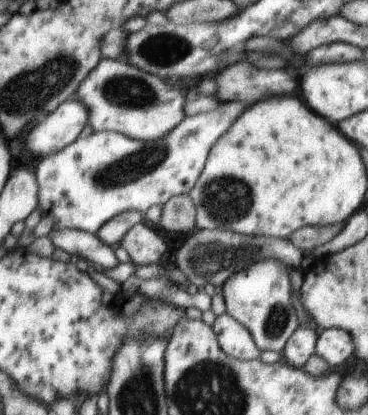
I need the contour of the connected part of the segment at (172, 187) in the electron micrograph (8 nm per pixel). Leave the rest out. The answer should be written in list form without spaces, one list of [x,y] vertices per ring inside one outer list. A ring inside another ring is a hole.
[[[240,101],[221,104],[213,111],[182,119],[172,133],[157,141],[140,141],[116,131],[94,132],[88,137],[79,137],[62,151],[43,157],[38,161],[35,171],[40,185],[39,208],[42,215],[54,217],[53,229],[78,229],[96,234],[112,217],[124,211],[146,213],[153,205],[163,206],[177,195],[189,194],[203,175],[212,149],[244,111],[244,105]]]

